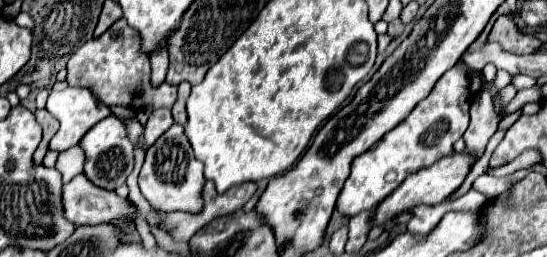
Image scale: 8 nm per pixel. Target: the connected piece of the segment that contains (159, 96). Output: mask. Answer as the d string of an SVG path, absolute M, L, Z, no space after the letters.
M119 19L101 37L91 39L75 49L67 61L67 83L71 87L91 89L95 99L105 105L123 105L133 109L147 105L151 105L153 109L171 107L177 99L177 87L171 87L167 83L163 83L161 87L151 87L149 75L149 57L141 53L141 39L135 29L131 29L123 19Z

